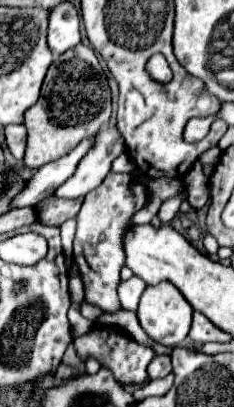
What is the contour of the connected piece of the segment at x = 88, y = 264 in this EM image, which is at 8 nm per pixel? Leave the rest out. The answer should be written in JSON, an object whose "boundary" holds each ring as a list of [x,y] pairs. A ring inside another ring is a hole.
{"boundary":[[[108,173],[100,187],[90,191],[76,215],[76,237],[74,237],[74,261],[80,265],[86,301],[96,303],[102,311],[114,313],[120,309],[118,283],[120,269],[124,265],[122,237],[128,229],[128,219],[132,213],[148,203],[148,190],[134,175]]]}

